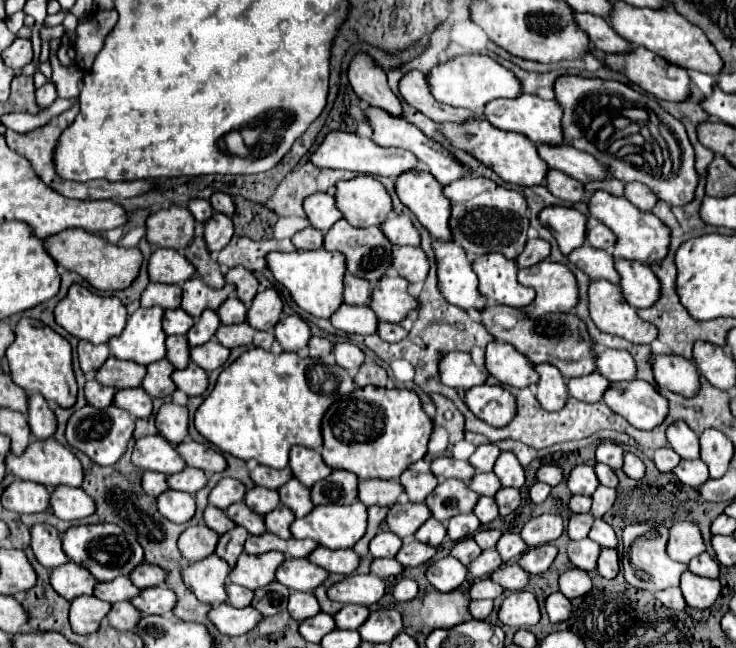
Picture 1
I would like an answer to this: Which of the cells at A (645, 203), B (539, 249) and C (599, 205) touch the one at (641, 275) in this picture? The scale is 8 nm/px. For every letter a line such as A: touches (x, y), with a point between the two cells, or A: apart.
A: apart
B: apart
C: touches (633, 260)

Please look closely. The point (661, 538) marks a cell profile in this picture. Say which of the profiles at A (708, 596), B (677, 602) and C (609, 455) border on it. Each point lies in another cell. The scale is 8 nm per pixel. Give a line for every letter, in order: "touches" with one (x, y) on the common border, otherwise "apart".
A: touches (681, 576)
B: touches (667, 588)
C: apart

